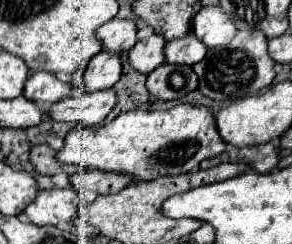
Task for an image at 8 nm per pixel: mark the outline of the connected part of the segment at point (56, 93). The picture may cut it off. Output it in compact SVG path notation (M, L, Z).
M36 72L28 78L24 96L34 98L40 104L54 104L72 94L72 84L58 80L52 72Z

